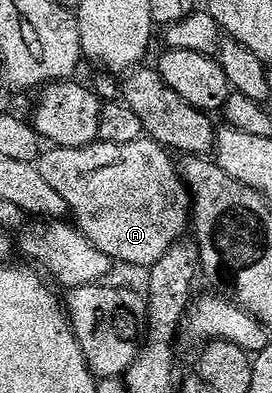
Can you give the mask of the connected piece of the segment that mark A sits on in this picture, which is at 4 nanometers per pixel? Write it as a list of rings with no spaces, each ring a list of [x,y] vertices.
[[[146,137],[137,141],[129,141],[129,145],[109,145],[108,143],[100,143],[98,141],[91,143],[88,147],[57,147],[52,146],[50,149],[44,150],[39,156],[37,166],[41,177],[45,177],[45,182],[50,188],[55,189],[61,195],[61,201],[65,201],[70,218],[73,220],[74,226],[79,228],[79,232],[89,240],[93,245],[97,245],[97,249],[101,249],[101,253],[105,253],[112,261],[119,259],[123,263],[132,263],[135,267],[143,267],[149,269],[157,261],[161,261],[161,257],[165,257],[165,253],[169,250],[177,240],[184,238],[186,229],[189,227],[189,216],[192,214],[193,208],[189,198],[189,192],[181,178],[180,172],[171,164],[172,156],[168,154],[159,144],[154,143],[152,139]]]

